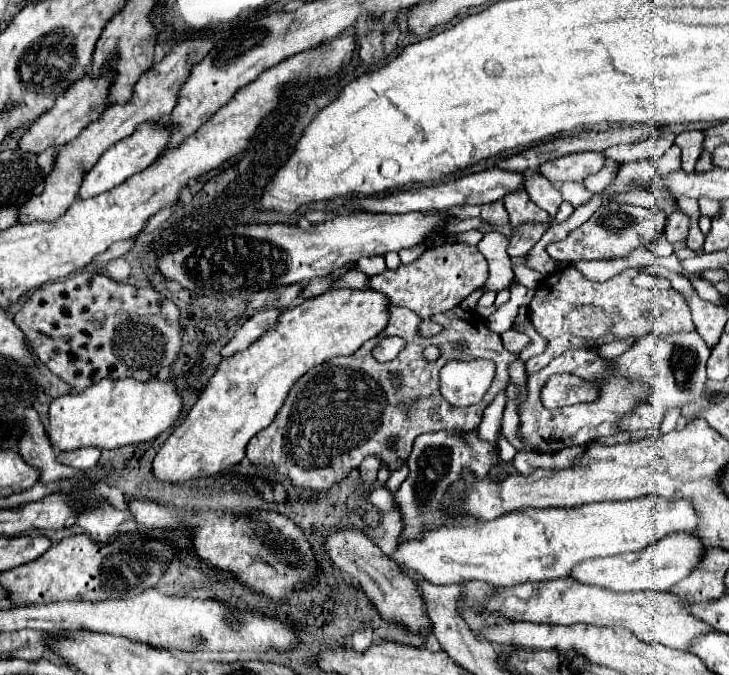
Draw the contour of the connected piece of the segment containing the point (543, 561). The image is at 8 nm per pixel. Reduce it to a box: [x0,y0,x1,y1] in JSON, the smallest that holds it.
[394,494,700,586]

